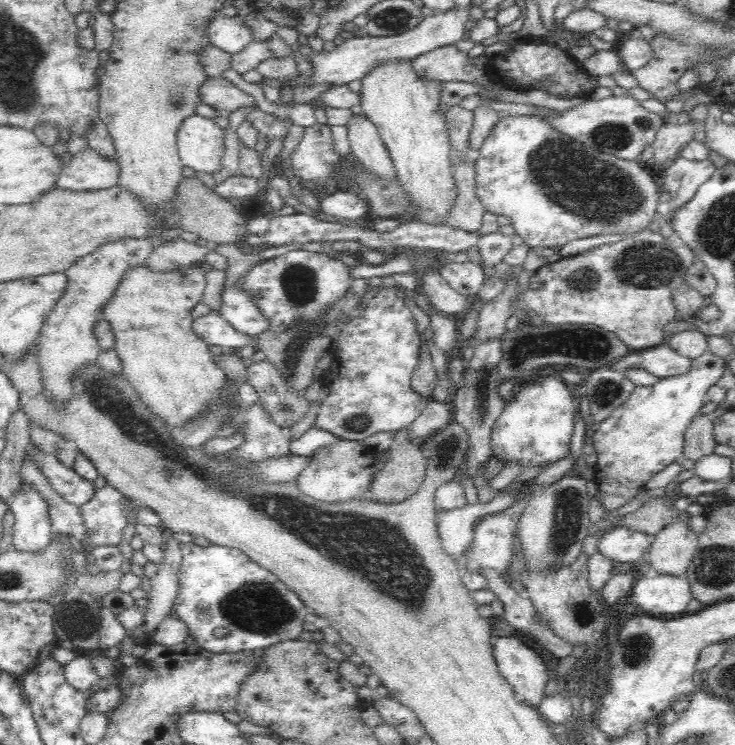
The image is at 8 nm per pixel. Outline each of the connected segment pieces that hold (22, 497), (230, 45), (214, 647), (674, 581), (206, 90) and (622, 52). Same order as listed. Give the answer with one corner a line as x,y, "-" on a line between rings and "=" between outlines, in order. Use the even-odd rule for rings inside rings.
21,481
20,492
8,507
15,516
12,546
18,552
38,554
53,538
48,505
27,482
=
225,12
217,14
208,21
205,31
209,44
228,54
236,54
254,41
250,27
235,13
231,17
=
181,543
180,550
182,551
182,560
180,562
179,572
179,591
174,599
174,608
172,615
184,621
189,628
189,634
194,638
194,643
200,648
211,652
212,654
222,653
240,653
240,652
256,652
265,649
266,647
278,644
278,642
291,641
297,639
302,630
302,624
309,615
302,599
298,594
294,593
290,587
284,585
284,582
278,578
278,575
272,574
266,568
258,565
252,561
250,557
246,556
242,550
235,549
234,547
220,546
211,544
206,547
196,545
195,543
=
647,574
637,576
631,599
638,611
646,615
678,616
692,600
690,583
686,577
=
206,77
200,85
199,95
202,103
228,114
246,106
258,108
254,97
220,77
=
636,28
625,34
623,41
619,41
616,47
620,60
630,73
646,66
654,56
654,49
643,39
642,33

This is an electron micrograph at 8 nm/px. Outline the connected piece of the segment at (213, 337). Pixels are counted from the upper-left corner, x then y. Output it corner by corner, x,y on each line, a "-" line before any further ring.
210,312
205,316
194,319
192,322
196,334
208,346
221,346
223,350
244,348
254,344
250,337
232,328
226,319
218,312

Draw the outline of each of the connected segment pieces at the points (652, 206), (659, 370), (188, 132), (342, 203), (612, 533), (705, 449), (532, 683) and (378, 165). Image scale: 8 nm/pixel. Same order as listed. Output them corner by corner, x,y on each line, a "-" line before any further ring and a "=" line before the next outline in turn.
499,114
473,164
475,193
485,212
511,218
515,233
529,248
562,248
572,240
598,234
631,235
646,229
658,215
656,204
662,191
658,177
650,176
643,164
622,160
579,143
557,132
536,116
=
664,342
664,344
655,346
652,350
644,350
644,352
638,352
638,354
624,356
622,360
614,362
610,368
621,374
625,374
629,369
638,368
654,377
663,379
686,374
690,370
690,366
692,366
692,360
674,352
=
191,114
178,128
177,150
183,166
202,176
220,168
223,156
224,134
214,120
=
351,189
333,192
328,198
319,200
319,205
320,212
336,218
346,218
346,220
360,221
363,216
369,213
368,203
=
615,527
602,534
598,552
620,567
633,567
634,562
647,560
651,537
626,527
=
702,409
692,418
692,422
685,432
682,456
696,463
702,457
714,452
717,442
714,438
713,424
712,415
703,414
=
502,636
492,648
492,654
518,702
537,708
545,697
546,683
553,677
538,653
517,637
=
353,115
348,123
348,145
351,154
358,158
357,162
382,182
397,178
388,149
373,122
366,116

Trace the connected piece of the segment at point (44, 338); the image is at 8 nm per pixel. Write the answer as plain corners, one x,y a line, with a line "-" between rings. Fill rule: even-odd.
149,238
118,239
103,244
93,253
77,258
65,270
65,290
47,314
37,341
42,384
52,401
68,403
75,394
72,378
76,377
80,370
97,365
101,351
94,335
94,326
103,318
102,310
116,294
124,274
132,268
145,266
154,248

